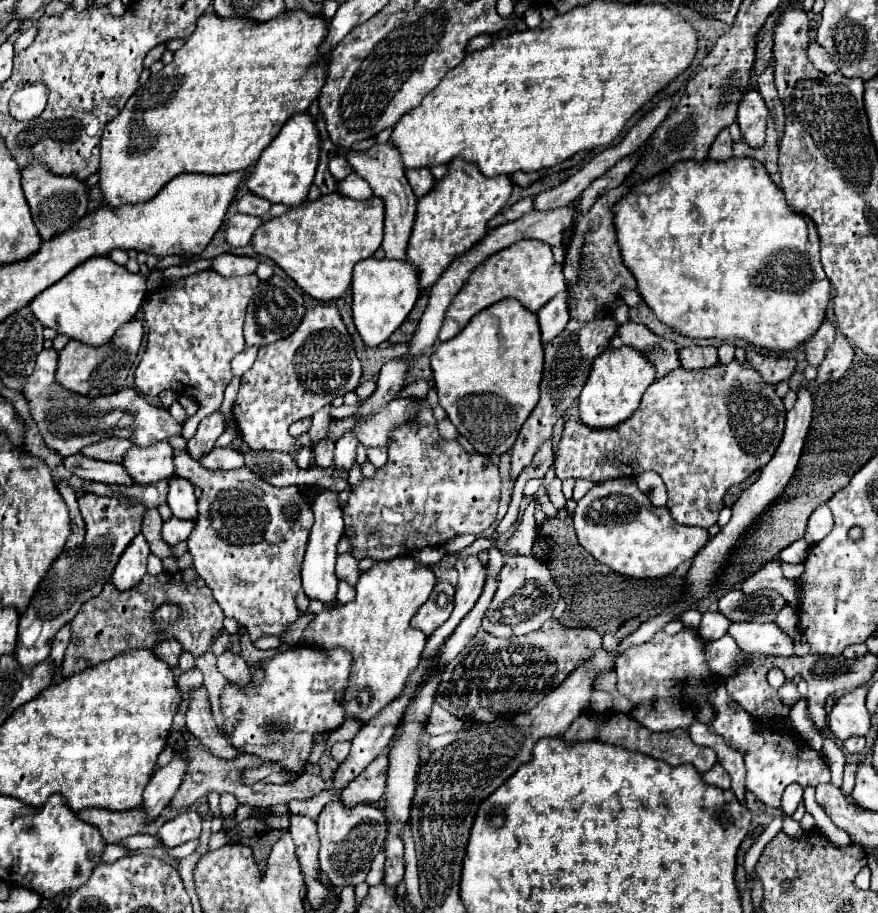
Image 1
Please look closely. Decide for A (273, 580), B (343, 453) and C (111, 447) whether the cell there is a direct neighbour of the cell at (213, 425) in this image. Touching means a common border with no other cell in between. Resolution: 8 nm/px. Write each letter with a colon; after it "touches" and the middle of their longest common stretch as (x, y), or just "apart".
A: touches (191, 456)
B: apart
C: apart

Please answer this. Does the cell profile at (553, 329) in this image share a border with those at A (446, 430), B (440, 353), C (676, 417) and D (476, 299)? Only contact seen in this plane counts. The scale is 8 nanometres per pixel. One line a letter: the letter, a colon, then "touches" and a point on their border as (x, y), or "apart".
A: apart
B: touches (539, 328)
C: apart
D: touches (549, 300)

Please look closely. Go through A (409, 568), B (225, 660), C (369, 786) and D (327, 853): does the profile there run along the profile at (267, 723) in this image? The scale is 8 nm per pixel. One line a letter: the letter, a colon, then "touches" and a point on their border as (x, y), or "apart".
A: touches (347, 676)
B: touches (238, 685)
C: apart
D: apart

